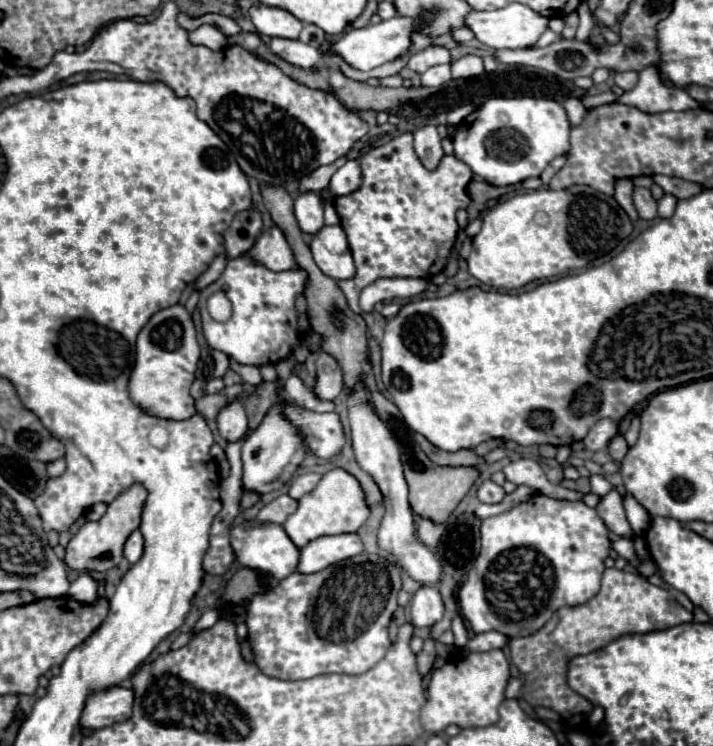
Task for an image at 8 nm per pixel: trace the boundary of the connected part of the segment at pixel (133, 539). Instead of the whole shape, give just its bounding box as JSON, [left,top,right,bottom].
[123,530,145,564]

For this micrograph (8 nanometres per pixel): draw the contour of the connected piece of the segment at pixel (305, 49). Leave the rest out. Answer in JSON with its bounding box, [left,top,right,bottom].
[269,38,321,68]

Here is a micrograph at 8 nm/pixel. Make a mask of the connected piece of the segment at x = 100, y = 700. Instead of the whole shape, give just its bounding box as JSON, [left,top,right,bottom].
[81,686,135,730]

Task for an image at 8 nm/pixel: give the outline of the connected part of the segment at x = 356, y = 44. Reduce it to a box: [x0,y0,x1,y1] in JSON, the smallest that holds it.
[329,16,413,70]

